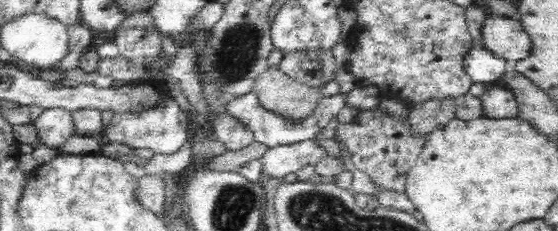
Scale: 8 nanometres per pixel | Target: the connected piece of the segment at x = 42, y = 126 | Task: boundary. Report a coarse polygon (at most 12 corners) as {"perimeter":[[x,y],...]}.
{"perimeter":[[49,108],[33,124],[49,148],[77,134],[65,108]]}

